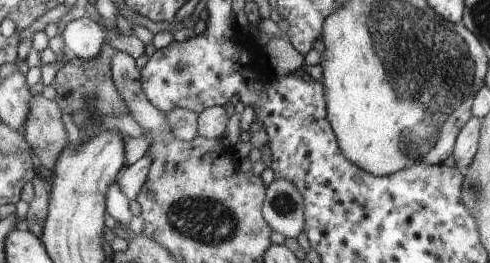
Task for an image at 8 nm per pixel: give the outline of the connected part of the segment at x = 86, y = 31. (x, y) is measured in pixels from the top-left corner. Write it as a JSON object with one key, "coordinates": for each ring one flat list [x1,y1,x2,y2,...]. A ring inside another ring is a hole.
{"coordinates":[[85,16,68,22,62,37,68,53,80,60,92,60,100,52,105,41,105,31,94,20]]}

